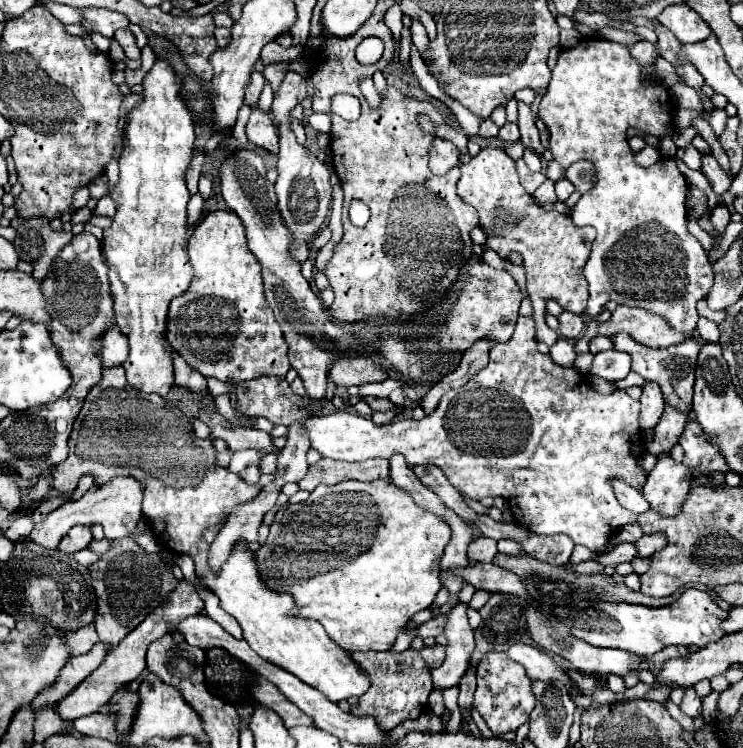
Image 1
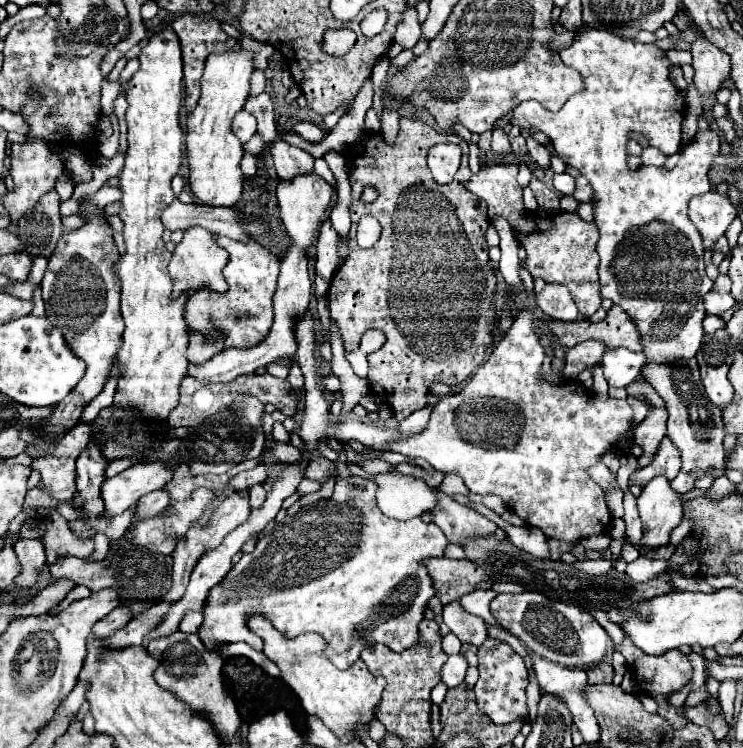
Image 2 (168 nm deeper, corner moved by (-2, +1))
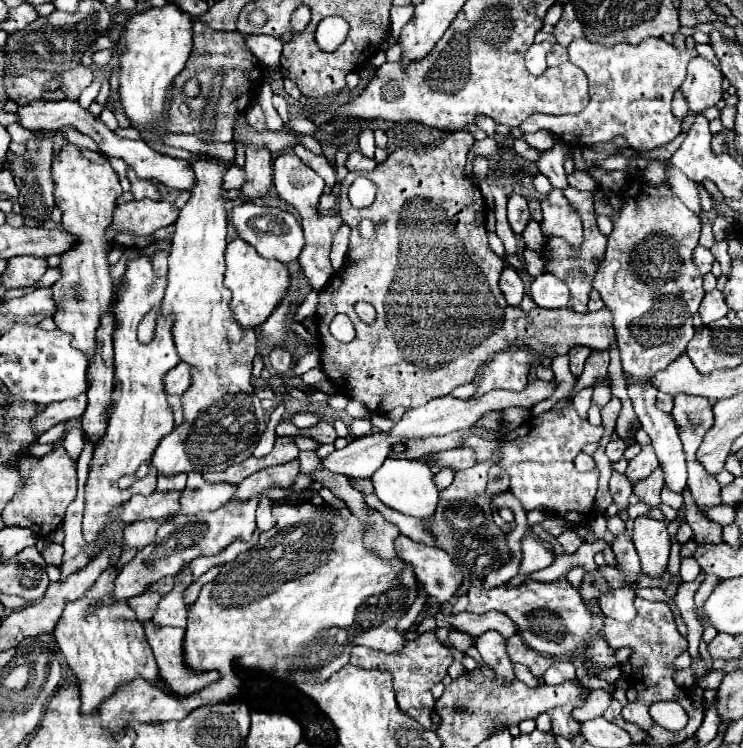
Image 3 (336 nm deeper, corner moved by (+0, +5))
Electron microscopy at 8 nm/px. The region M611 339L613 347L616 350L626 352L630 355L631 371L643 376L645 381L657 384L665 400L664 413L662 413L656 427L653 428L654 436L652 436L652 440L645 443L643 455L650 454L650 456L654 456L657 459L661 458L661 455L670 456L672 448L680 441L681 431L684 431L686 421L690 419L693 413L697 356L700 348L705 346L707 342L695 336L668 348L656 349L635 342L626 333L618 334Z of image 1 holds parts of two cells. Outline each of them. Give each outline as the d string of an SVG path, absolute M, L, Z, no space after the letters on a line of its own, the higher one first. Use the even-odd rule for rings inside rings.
M626 333L618 334L611 339L613 347L616 350L626 352L630 355L631 371L643 376L645 381L657 384L662 392L665 403L676 407L676 410L685 411L692 415L697 356L700 348L705 346L707 342L695 336L668 348L656 349L635 342Z
M665 403L664 413L653 428L652 440L645 443L643 455L650 454L657 459L661 458L661 455L670 456L672 448L679 443L681 431L684 431L685 423L690 417L691 414L676 410L676 407Z

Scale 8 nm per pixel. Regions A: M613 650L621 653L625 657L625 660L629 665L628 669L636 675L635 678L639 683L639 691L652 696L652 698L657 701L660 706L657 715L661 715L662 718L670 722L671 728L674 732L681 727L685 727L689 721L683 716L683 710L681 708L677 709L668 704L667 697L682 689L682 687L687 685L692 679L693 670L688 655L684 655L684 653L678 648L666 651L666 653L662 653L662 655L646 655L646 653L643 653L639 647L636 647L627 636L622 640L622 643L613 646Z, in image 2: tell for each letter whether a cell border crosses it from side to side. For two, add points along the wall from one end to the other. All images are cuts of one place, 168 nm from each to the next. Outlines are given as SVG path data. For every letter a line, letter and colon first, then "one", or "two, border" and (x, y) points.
A: one

